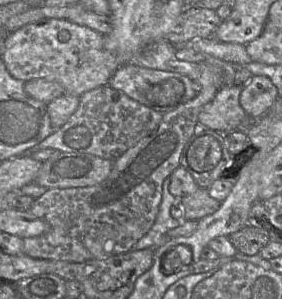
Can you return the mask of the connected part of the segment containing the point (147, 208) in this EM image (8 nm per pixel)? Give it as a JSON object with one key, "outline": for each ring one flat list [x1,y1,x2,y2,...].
{"outline":[[200,63,200,76,193,80,199,85,199,92,192,100,183,103,174,110,163,114,158,128,150,135,124,152,114,161,110,175,100,184,89,187,52,188,34,200,29,212,47,222,50,229,38,237,23,239,23,254,34,259,81,263,87,260,105,259,131,251,134,245,150,230,155,222,162,200,163,182,180,167,182,150,194,135,198,124,198,115,202,107,213,100,220,88,219,69,206,63]]}

